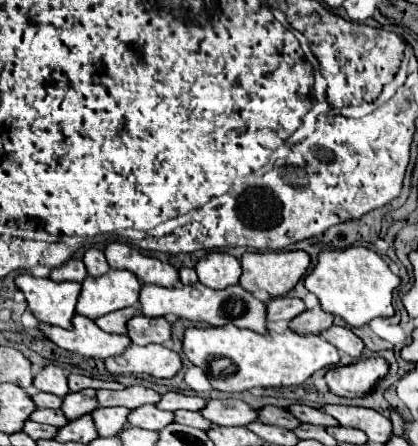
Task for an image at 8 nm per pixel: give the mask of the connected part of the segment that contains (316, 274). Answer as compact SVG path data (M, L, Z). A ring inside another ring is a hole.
M347 247L337 251L321 251L315 269L305 277L307 291L315 293L321 307L345 319L351 327L363 327L375 317L391 317L393 291L401 279L387 267L387 263L371 249Z

